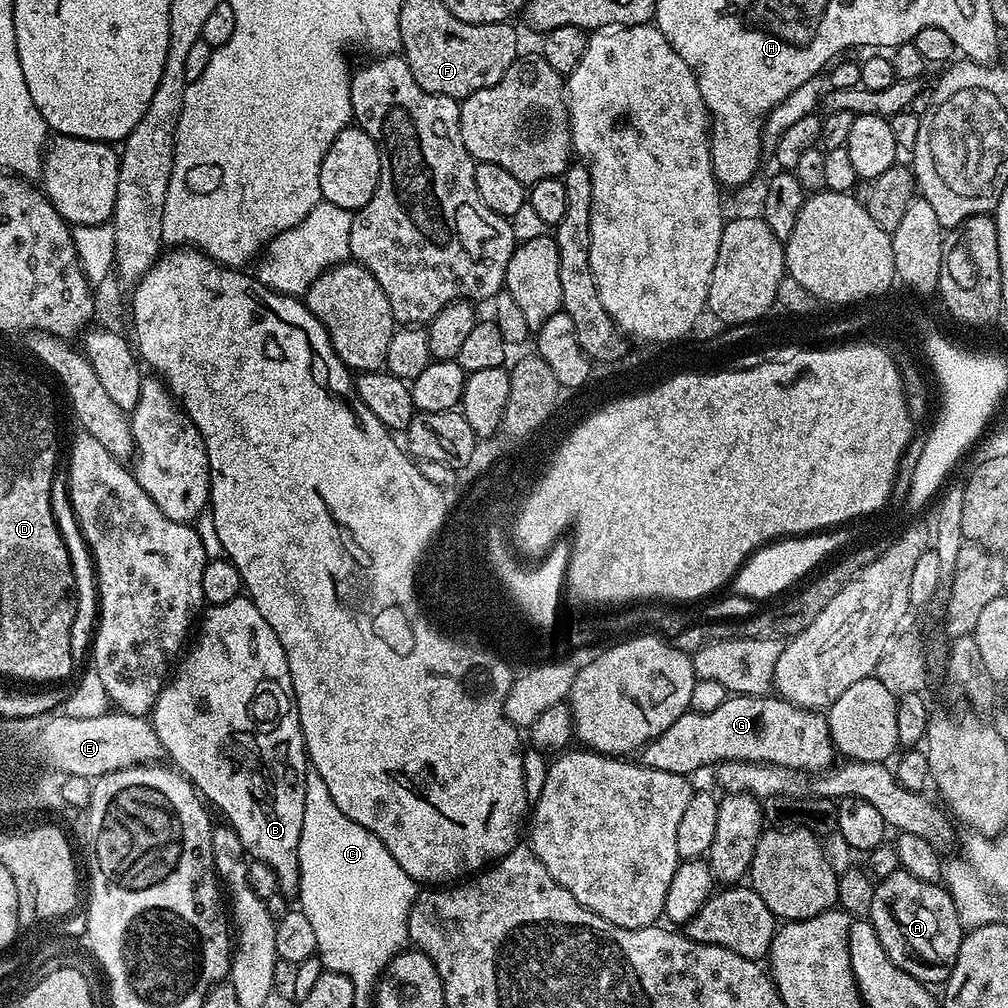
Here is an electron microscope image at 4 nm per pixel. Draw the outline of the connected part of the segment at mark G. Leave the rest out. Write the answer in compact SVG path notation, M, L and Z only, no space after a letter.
M732 694L720 706L709 713L696 713L691 710L683 712L674 722L674 726L666 726L658 738L644 745L639 753L645 769L654 772L669 772L685 778L699 768L711 769L728 760L741 760L748 763L773 764L788 767L790 770L817 774L829 769L834 764L832 735L828 729L828 717L823 711L811 708L800 708L776 694L766 696L741 696Z

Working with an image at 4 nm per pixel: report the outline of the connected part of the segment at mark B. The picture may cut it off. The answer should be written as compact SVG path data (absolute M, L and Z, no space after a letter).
M247 595L235 596L233 600L225 604L213 604L207 610L209 611L208 613L206 613L207 611L203 613L203 616L205 615L204 621L202 621L203 616L199 621L199 624L201 623L200 637L197 638L196 645L192 649L189 647L183 653L179 663L175 665L174 676L176 672L176 680L169 679L161 688L156 699L156 705L151 710L150 721L154 731L157 732L158 741L161 742L163 755L167 758L169 756L173 760L171 763L175 765L180 775L192 783L197 793L213 809L216 807L225 816L223 819L229 828L237 832L245 853L252 860L266 862L266 866L270 866L270 870L274 870L281 893L295 893L300 886L298 842L302 838L302 810L306 806L306 778L310 771L310 765L308 754L304 751L304 735L300 729L300 715L296 709L296 701L292 694L288 659L282 650L282 642L278 642L278 634L274 634L274 630L270 630L269 624L266 623L266 618L262 618L262 614L258 614L258 606L254 606L254 602L248 599Z

